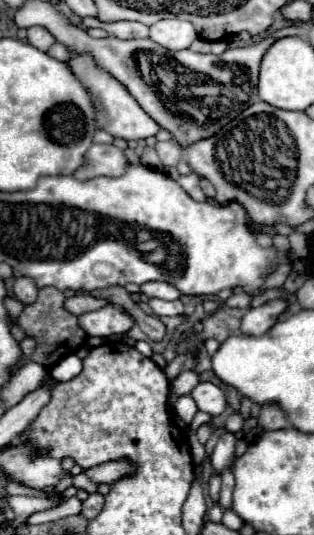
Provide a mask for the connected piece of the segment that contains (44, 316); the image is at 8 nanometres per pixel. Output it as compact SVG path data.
M52 286L40 288L38 300L34 304L26 306L18 318L18 326L24 328L26 336L32 336L38 342L36 352L32 354L32 362L38 362L46 368L54 366L56 360L60 360L68 352L74 352L76 348L80 348L86 342L86 334L80 330L78 318L74 314L70 314L68 310L64 310L62 302L64 302L64 294L60 290L56 290Z

